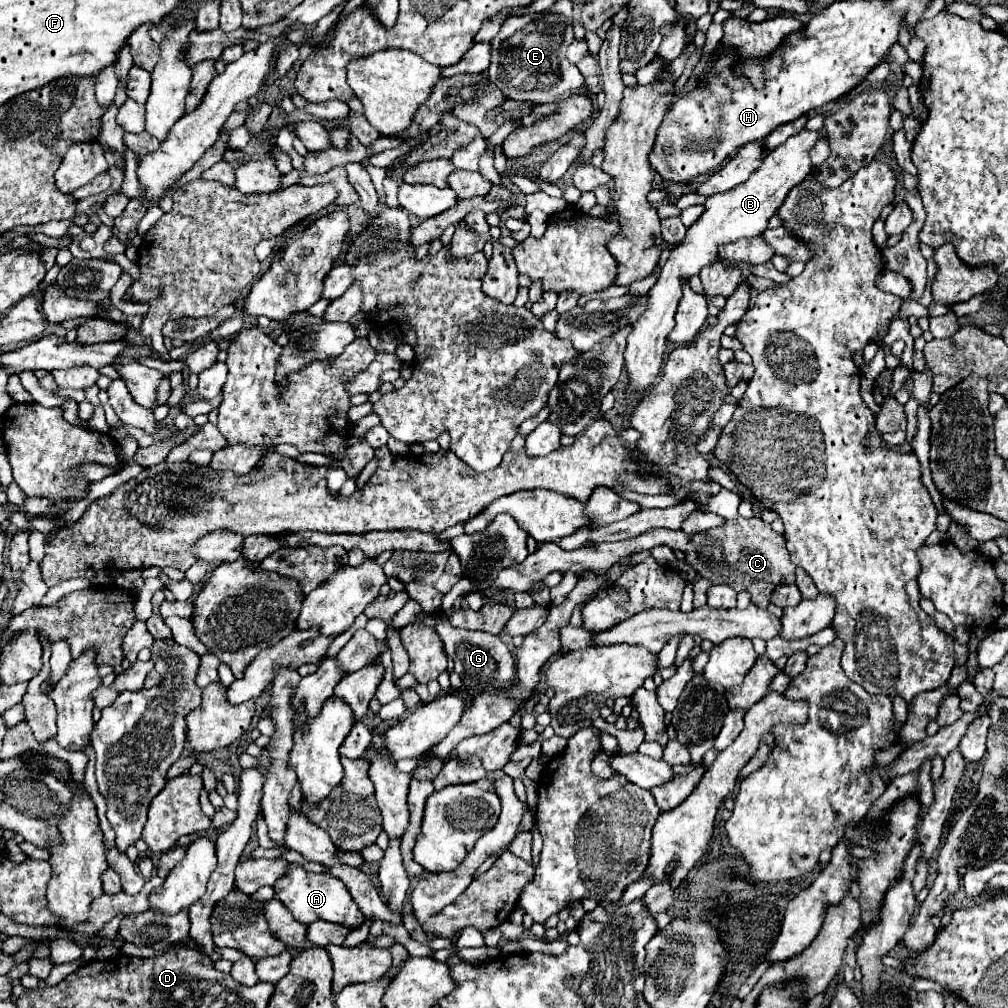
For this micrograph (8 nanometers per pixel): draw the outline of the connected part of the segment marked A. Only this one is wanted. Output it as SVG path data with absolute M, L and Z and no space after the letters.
M291 864L289 874L285 874L285 878L281 878L281 882L273 886L273 890L275 890L275 896L291 910L295 920L301 924L327 920L353 930L365 922L365 918L361 918L361 912L357 910L357 904L353 902L353 898L349 898L345 884L341 884L341 880L337 878L331 878L331 874L309 874L301 866Z

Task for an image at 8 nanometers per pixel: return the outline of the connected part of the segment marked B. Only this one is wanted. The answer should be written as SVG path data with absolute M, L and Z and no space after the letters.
M823 128L817 132L803 130L801 134L795 134L793 138L789 138L789 142L785 142L785 146L773 150L773 154L769 154L769 158L761 162L761 166L749 176L747 182L705 200L703 214L687 230L685 240L671 250L671 256L667 258L667 264L663 266L659 280L651 288L649 310L641 316L641 322L637 322L637 326L633 326L633 330L627 336L625 368L629 372L631 388L637 390L647 388L649 384L653 384L655 376L659 374L661 358L667 344L667 334L669 330L673 330L673 316L683 296L683 284L689 282L689 278L697 276L703 266L709 266L717 260L719 244L735 242L739 238L755 238L763 234L769 218L783 204L789 190L797 186L811 172L809 150L819 136L825 136Z

